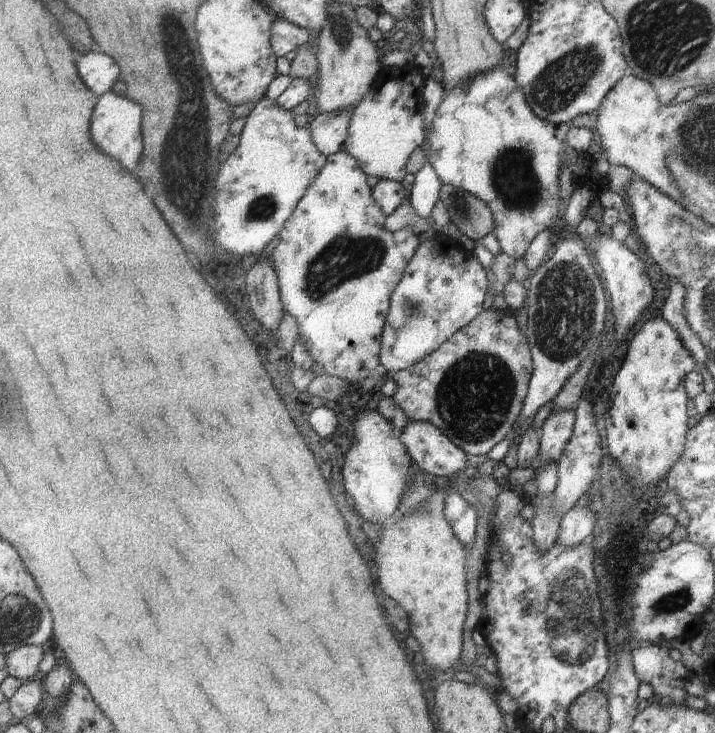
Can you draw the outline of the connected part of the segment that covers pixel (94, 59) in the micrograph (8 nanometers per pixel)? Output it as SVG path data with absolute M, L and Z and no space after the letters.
M89 52L77 62L81 78L95 94L105 94L113 90L115 82L119 80L119 64L101 52Z

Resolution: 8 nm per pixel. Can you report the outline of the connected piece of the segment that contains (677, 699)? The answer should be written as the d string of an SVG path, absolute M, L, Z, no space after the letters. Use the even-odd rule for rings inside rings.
M652 645L645 646L638 649L632 650L632 666L634 668L634 673L638 678L639 682L647 682L652 686L653 694L658 694L659 696L669 696L673 700L673 705L681 705L681 700L687 696L686 692L682 689L684 687L684 682L689 677L693 676L691 672L686 670L686 668L679 661L673 661L669 657L669 649Z

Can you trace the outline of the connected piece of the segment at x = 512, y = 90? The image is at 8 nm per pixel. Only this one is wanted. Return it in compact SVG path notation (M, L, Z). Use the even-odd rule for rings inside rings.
M502 64L466 79L453 90L444 91L431 125L427 132L429 162L444 183L464 188L489 205L496 222L495 233L501 251L519 259L540 232L551 230L562 221L564 212L559 197L559 176L565 163L561 149L567 141L570 126L539 118L529 106L527 95L516 78L505 72Z

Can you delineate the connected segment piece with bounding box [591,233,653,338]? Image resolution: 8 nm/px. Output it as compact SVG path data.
M598 233L594 238L591 246L593 256L597 258L598 265L601 269L601 278L605 283L605 290L608 290L610 302L612 303L612 315L614 316L615 336L623 338L623 334L633 326L635 327L641 322L644 310L649 308L651 302L651 294L653 289L649 283L649 277L645 273L644 260L631 252L623 244L615 239L605 238Z

